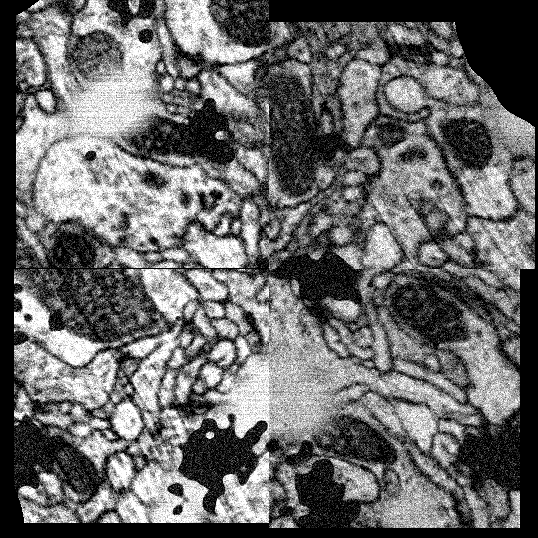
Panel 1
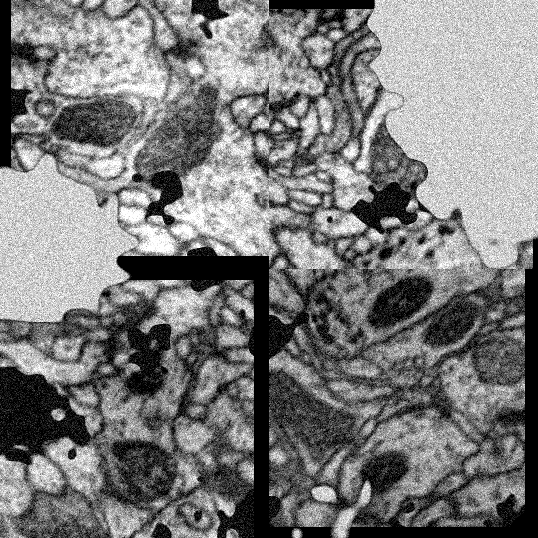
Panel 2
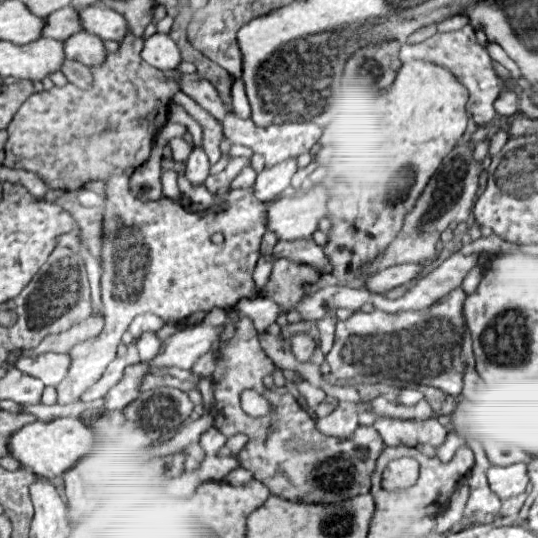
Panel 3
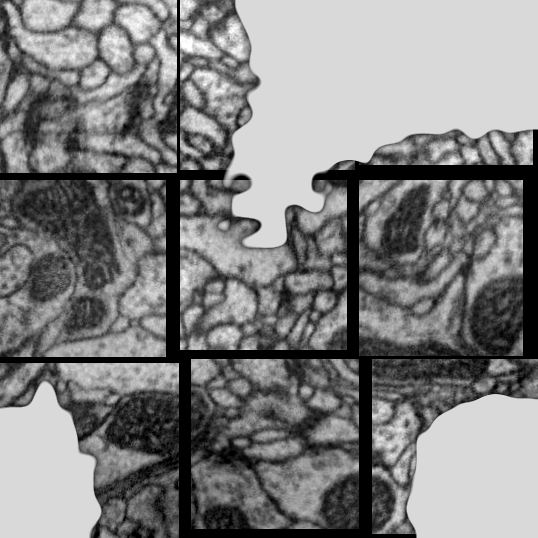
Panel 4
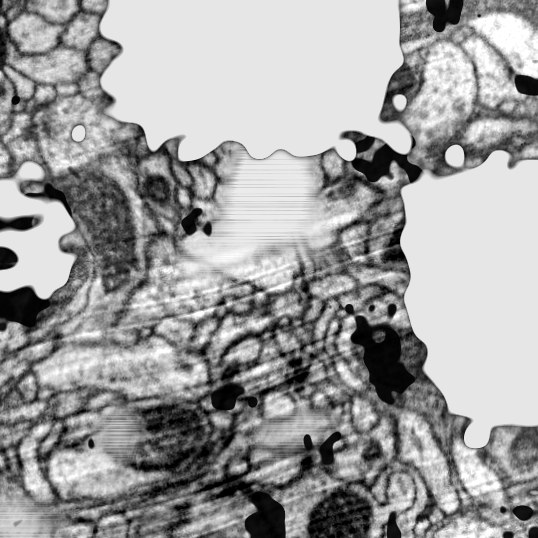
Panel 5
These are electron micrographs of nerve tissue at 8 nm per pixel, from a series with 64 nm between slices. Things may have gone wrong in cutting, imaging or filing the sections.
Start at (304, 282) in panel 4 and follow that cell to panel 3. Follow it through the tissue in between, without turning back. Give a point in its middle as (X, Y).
(450, 196)

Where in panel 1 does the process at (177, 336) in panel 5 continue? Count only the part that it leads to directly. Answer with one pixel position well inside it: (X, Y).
(334, 342)

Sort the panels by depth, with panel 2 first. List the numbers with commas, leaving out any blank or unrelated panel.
2, 3, 1, 5, 4

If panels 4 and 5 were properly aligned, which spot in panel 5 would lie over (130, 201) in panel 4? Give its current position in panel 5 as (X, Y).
(158, 196)

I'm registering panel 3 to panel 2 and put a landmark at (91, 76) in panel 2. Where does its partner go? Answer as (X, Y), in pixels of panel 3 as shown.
(17, 260)

